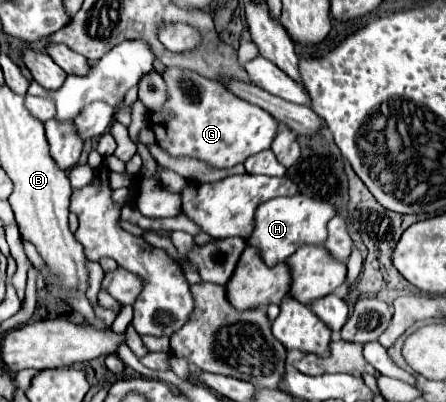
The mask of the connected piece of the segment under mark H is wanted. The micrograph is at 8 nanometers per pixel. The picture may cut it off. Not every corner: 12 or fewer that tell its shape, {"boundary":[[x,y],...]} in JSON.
{"boundary":[[307,195],[257,209],[247,239],[269,267],[323,243],[335,207]]}

